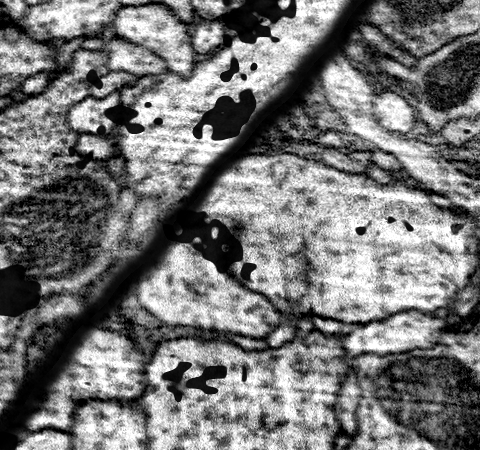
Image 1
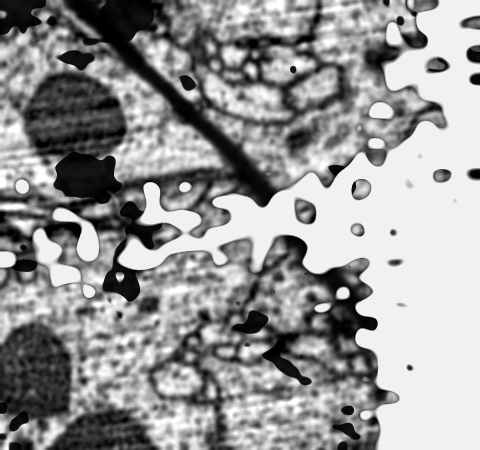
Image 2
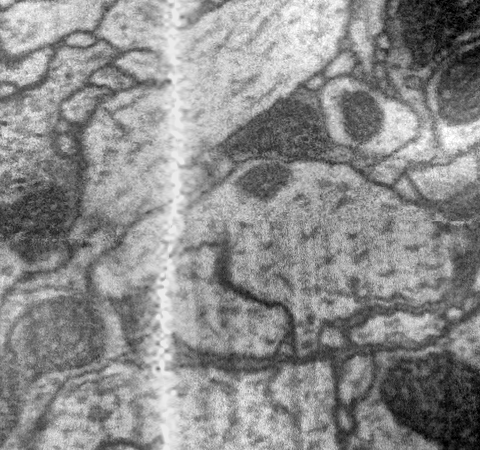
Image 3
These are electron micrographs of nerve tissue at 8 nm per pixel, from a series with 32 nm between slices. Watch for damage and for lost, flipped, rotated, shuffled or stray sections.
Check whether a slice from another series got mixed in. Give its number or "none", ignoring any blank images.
2

